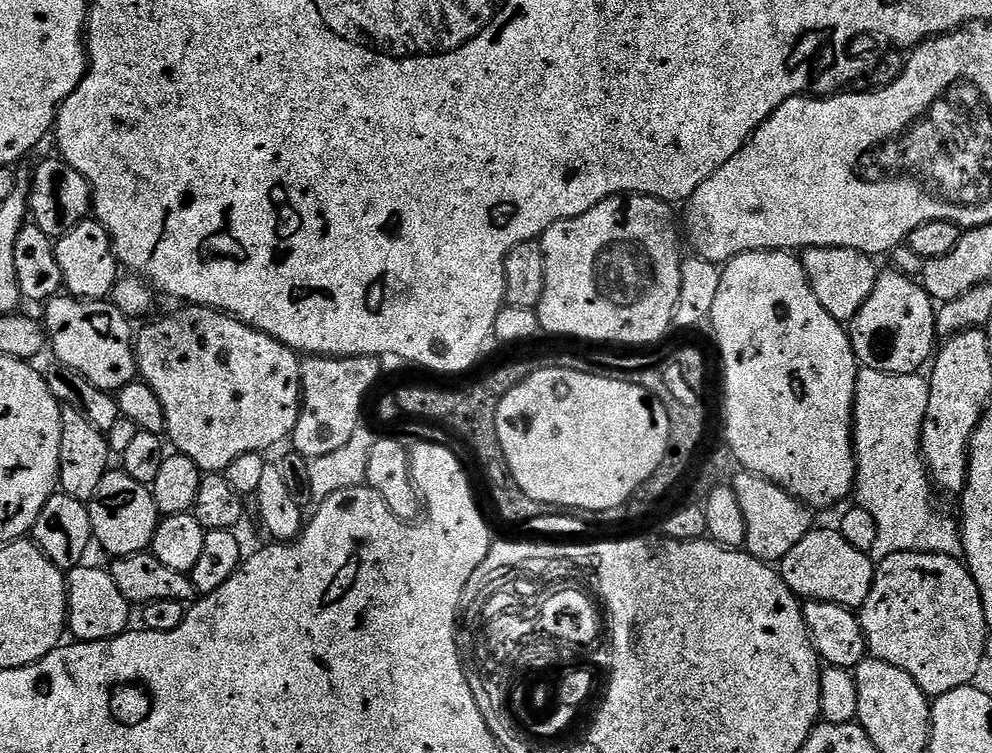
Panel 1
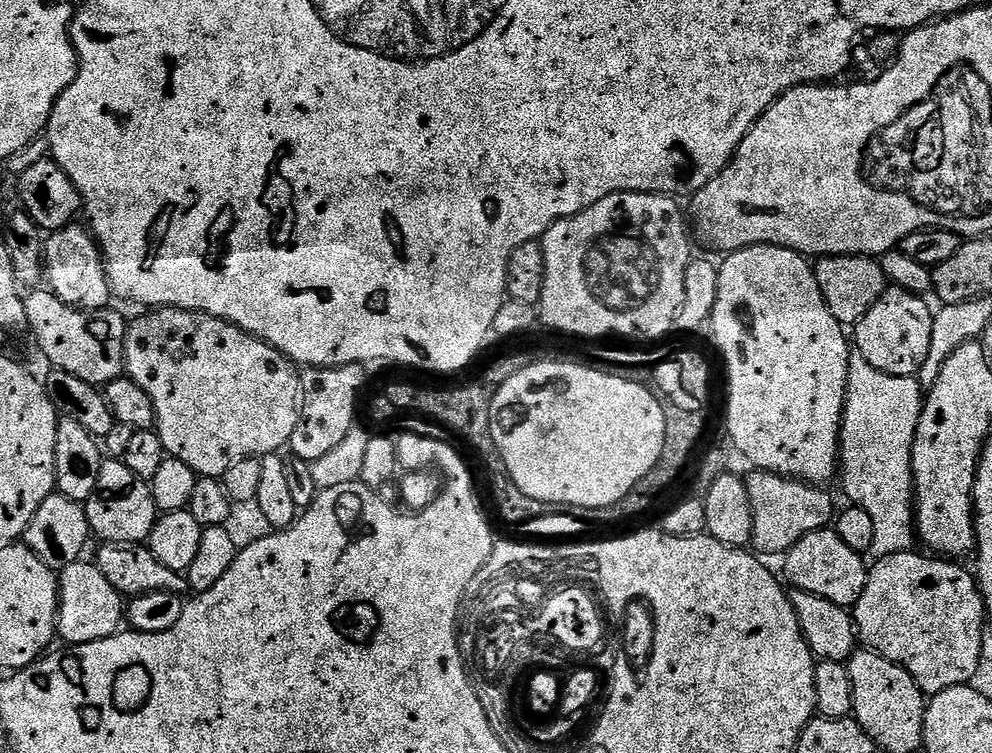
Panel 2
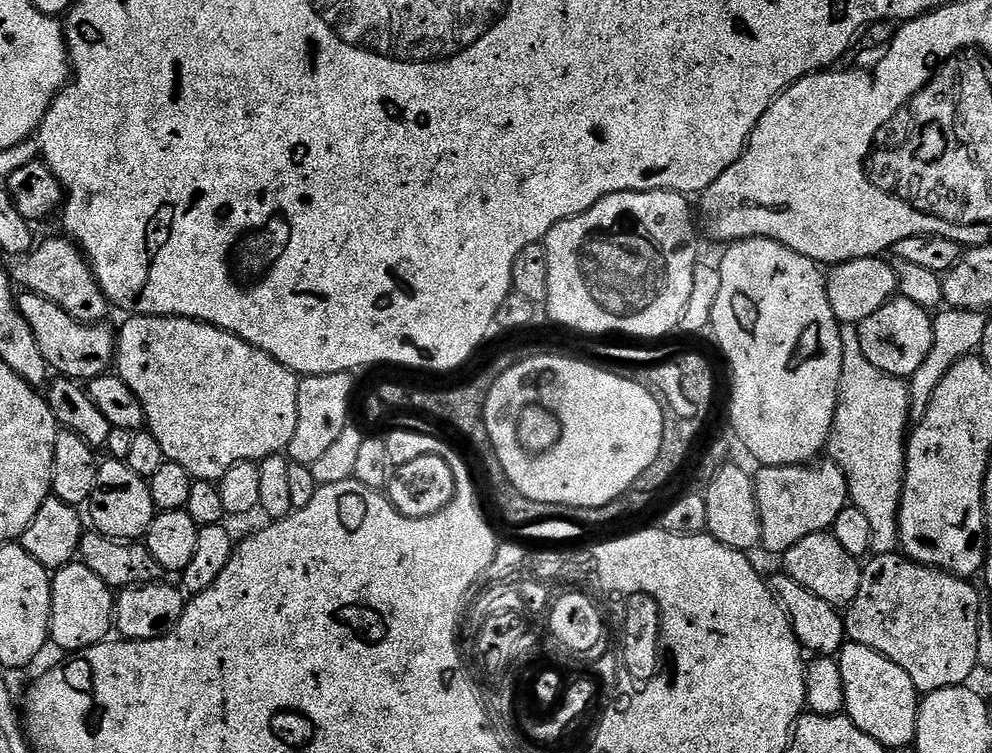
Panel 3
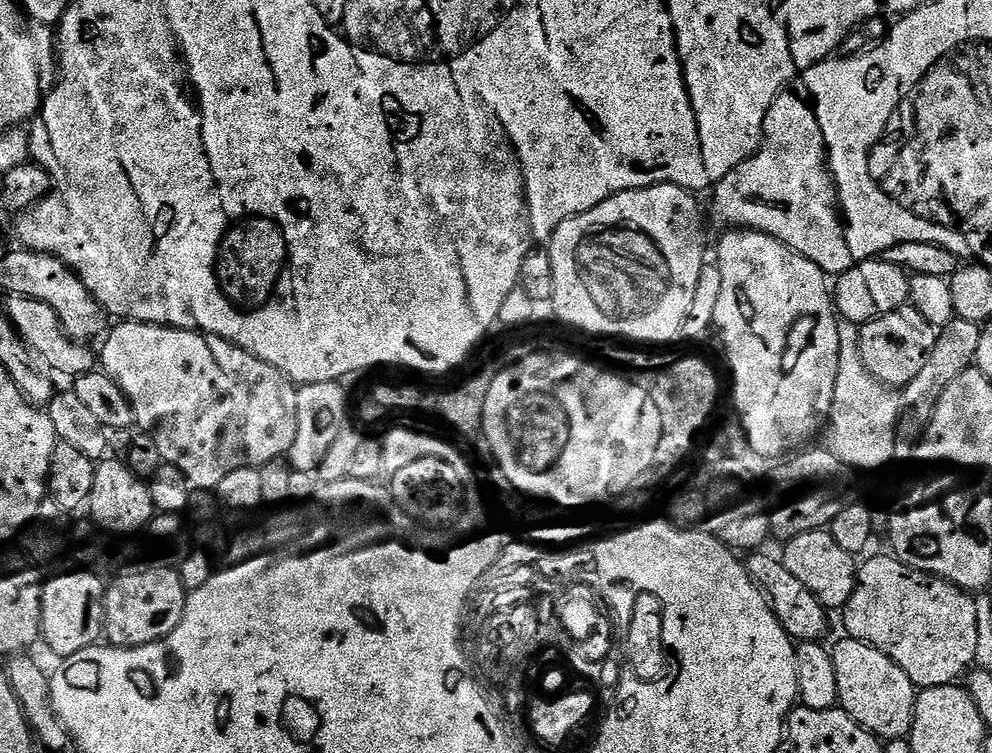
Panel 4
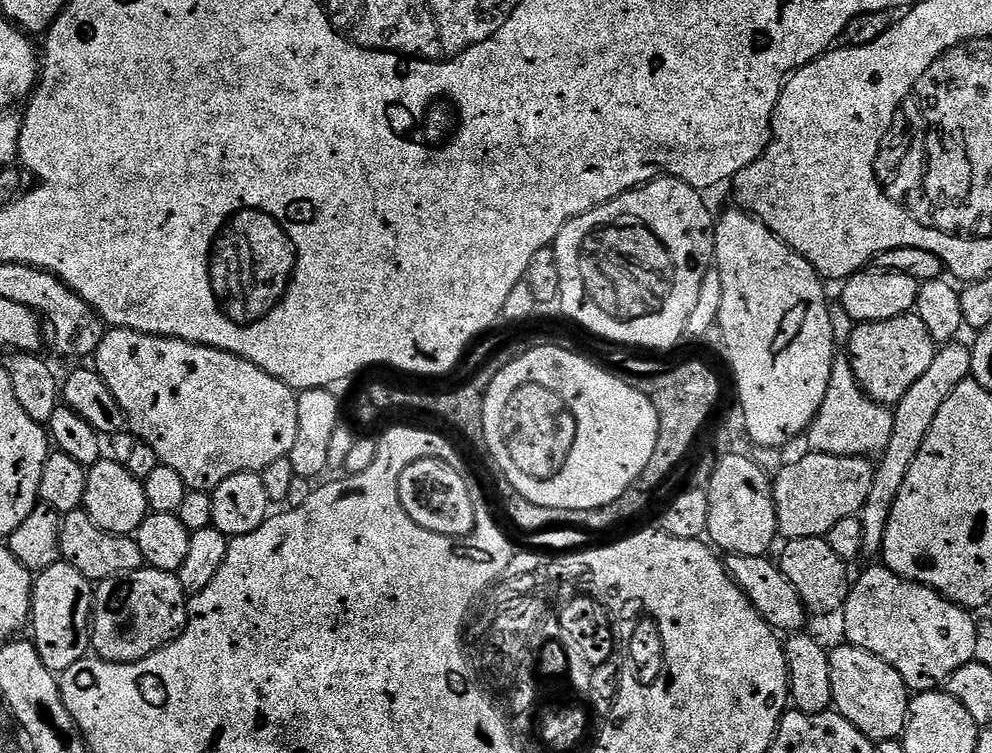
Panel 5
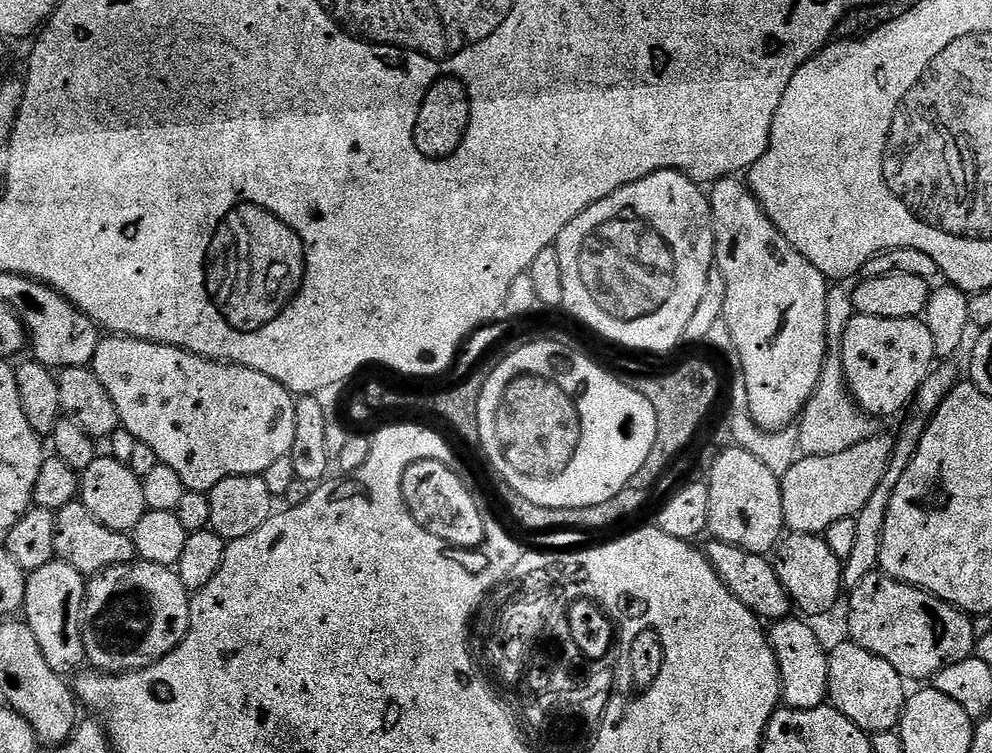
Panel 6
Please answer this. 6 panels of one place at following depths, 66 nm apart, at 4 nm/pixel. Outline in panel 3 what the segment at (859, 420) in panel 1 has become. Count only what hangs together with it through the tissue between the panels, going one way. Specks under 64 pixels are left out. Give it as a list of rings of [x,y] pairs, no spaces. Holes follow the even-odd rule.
[[[843,325],[840,337],[842,378],[826,452],[832,455],[829,456],[831,463],[840,467],[848,479],[850,504],[862,510],[870,522],[871,551],[876,554],[896,552],[900,543],[900,499],[904,489],[904,458],[912,411],[908,384],[901,377],[878,370],[878,366],[862,354],[857,325]]]

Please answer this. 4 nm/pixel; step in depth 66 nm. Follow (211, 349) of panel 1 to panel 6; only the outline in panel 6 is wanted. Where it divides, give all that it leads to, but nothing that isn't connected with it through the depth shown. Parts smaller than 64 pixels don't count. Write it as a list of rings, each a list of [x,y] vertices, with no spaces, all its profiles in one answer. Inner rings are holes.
[[[115,334],[105,335],[101,339],[98,350],[94,350],[94,358],[90,367],[98,378],[98,382],[102,382],[102,386],[106,386],[106,394],[110,394],[110,402],[114,402],[114,410],[118,410],[120,427],[130,430],[130,434],[134,434],[136,443],[145,444],[154,449],[154,454],[158,454],[160,463],[170,466],[170,470],[177,472],[178,478],[182,478],[185,489],[189,492],[209,493],[214,486],[218,486],[218,482],[222,482],[226,478],[261,475],[273,462],[278,462],[278,458],[289,455],[292,451],[296,400],[288,389],[283,388],[278,382],[274,382],[274,378],[266,378],[266,374],[258,374],[258,370],[250,370],[246,366],[237,364],[219,364],[216,360],[195,356],[193,352],[187,352],[181,348],[146,342],[133,336]]]

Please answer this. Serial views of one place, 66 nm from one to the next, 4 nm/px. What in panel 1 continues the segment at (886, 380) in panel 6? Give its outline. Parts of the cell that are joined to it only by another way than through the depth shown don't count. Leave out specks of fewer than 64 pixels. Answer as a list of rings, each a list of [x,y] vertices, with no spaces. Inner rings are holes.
[[[897,270],[889,271],[881,271],[877,275],[874,290],[870,290],[870,296],[866,298],[862,310],[858,310],[858,314],[854,314],[854,318],[847,325],[848,337],[857,361],[865,368],[882,370],[886,374],[920,372],[923,364],[925,363],[925,367],[933,359],[934,349],[938,344],[936,335],[938,308],[932,296],[925,290],[923,283],[917,282],[913,277],[905,276]]]

